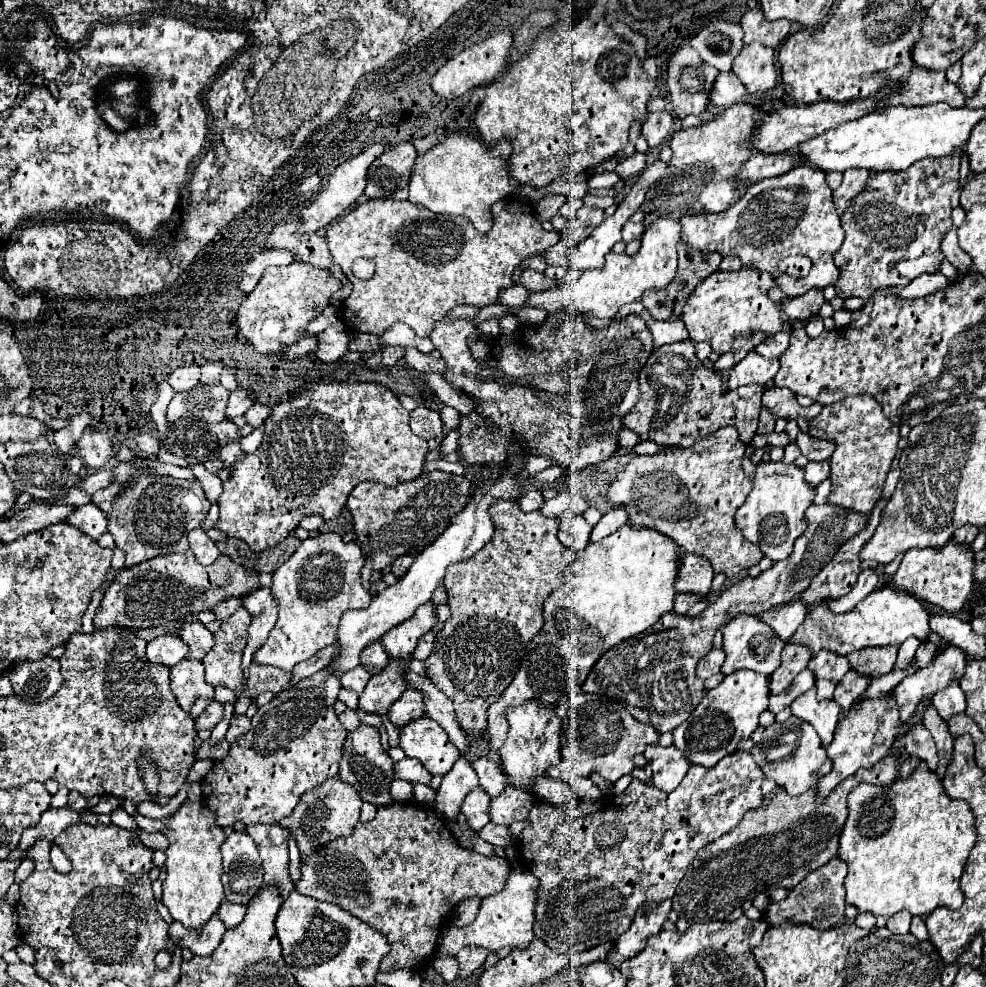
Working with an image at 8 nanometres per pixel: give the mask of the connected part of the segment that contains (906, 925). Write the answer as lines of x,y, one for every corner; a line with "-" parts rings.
900,911
900,913
896,913
896,915
892,915
892,917
888,919
888,929
890,929
894,935
904,935
904,933
908,933
908,929
910,929
910,921
912,921
912,915

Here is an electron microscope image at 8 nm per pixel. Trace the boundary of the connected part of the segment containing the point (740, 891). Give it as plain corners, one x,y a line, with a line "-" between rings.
886,755
872,769
860,769
840,783
822,805
816,805
814,789
798,797
790,797
784,789
766,795
762,811
760,807
746,811
732,831
710,843
706,849
700,849
676,887
672,909
678,917
696,925
704,921
720,921
736,907
752,901
758,893
774,887
794,889
808,873
838,855
838,839
848,817
848,793
860,783
890,785
896,779
896,773
896,757

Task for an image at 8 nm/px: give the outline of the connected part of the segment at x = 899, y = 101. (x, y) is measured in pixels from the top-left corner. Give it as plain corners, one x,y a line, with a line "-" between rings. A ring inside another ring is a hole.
916,67
914,73
906,79
900,91
892,91
886,99
890,105
932,105
946,103
952,107
964,107
964,97
954,83
946,81
944,71
930,71

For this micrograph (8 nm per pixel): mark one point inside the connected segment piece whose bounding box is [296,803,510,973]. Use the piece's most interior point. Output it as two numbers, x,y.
402,873

